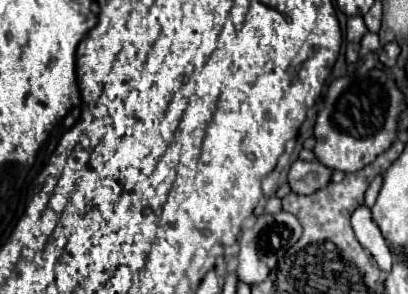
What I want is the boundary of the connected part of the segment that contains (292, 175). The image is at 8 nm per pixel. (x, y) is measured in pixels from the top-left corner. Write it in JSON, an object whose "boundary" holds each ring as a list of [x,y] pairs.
{"boundary":[[[294,161],[288,171],[288,183],[294,193],[312,195],[330,183],[332,171],[318,161]]]}

